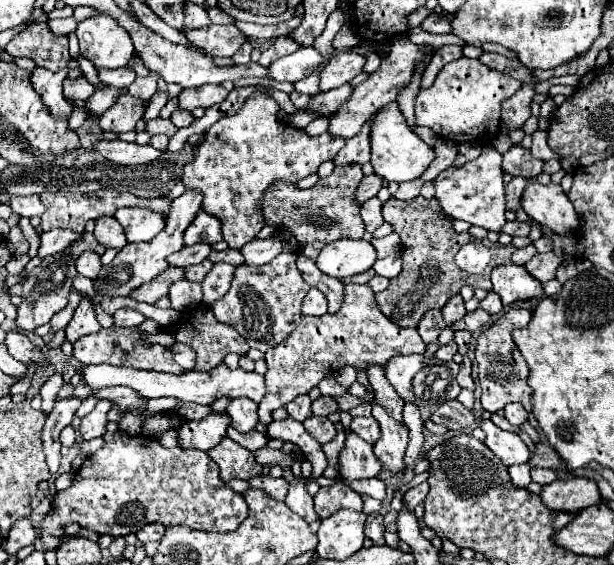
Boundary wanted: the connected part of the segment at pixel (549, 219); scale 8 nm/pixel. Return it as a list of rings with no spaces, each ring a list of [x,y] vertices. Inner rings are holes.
[[[528,179],[520,199],[522,209],[540,225],[552,229],[556,235],[574,235],[578,229],[578,215],[560,185],[542,185]]]

